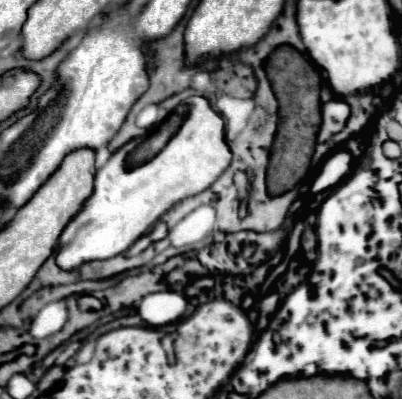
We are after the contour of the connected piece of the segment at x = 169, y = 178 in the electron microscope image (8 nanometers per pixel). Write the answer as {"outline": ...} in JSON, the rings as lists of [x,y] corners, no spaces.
{"outline":[[[190,96],[184,103],[188,104],[178,108],[182,118],[178,132],[150,162],[126,168],[128,144],[114,154],[107,146],[97,150],[95,167],[100,170],[98,180],[94,176],[94,192],[58,238],[56,266],[60,270],[78,270],[86,262],[124,254],[176,202],[206,190],[228,168],[232,152],[224,138],[222,116],[210,108],[206,98]]]}

